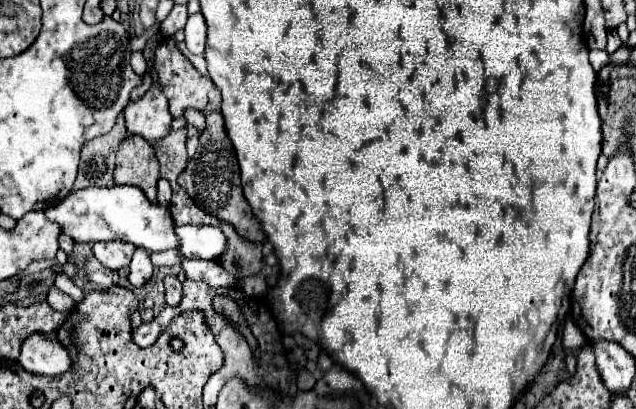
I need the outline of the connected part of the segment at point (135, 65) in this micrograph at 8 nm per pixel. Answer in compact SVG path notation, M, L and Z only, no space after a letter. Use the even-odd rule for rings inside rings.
M133 52L130 58L130 64L136 74L140 77L144 76L147 71L147 63L143 56L143 52Z

